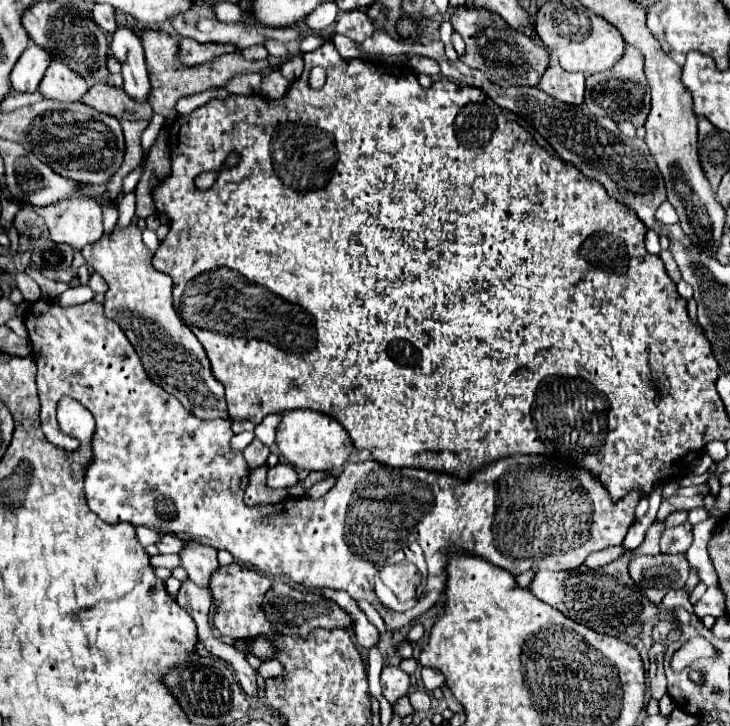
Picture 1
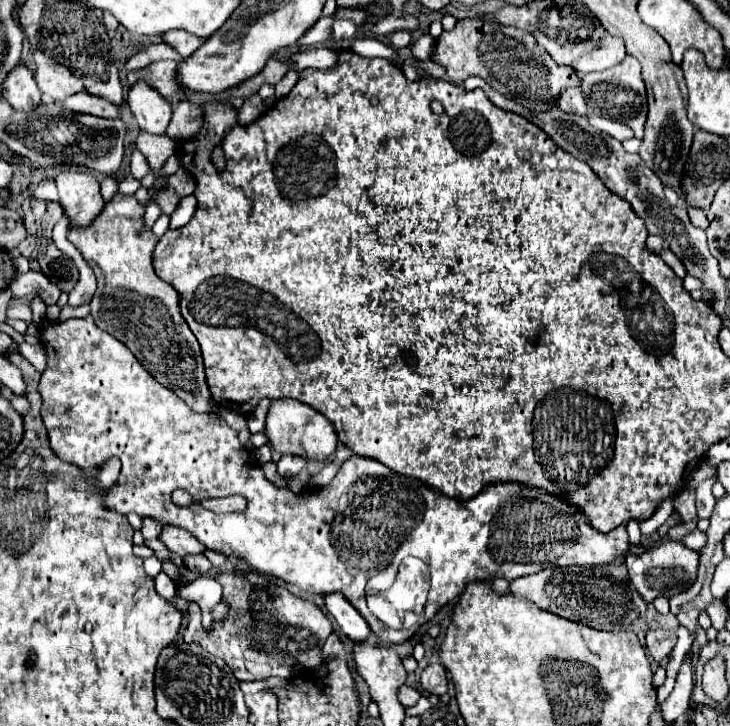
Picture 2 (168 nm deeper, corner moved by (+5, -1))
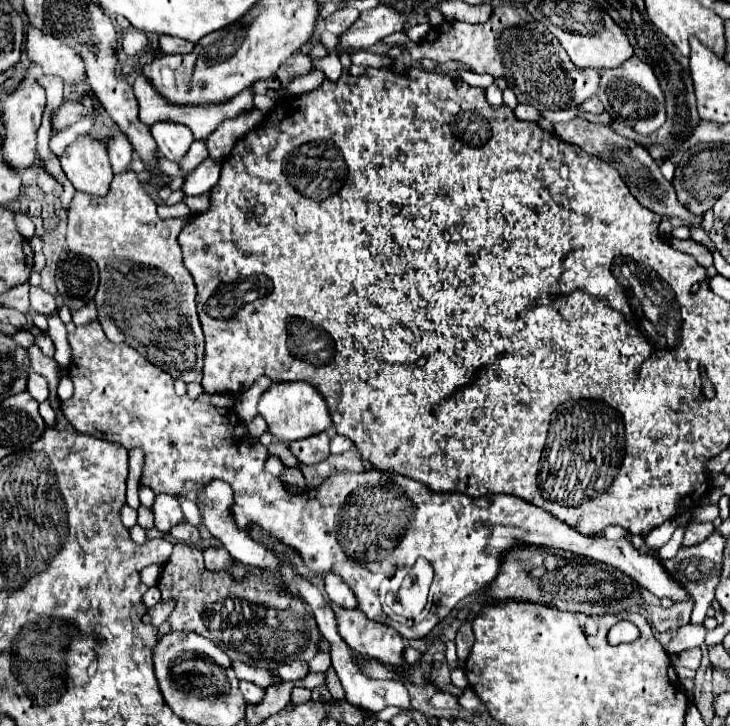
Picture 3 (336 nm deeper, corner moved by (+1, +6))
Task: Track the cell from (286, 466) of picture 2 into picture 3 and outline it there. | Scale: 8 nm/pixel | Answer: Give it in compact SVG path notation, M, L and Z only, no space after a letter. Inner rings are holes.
M325 431L315 433L315 437L307 437L303 441L291 441L289 447L303 465L315 465L329 457L329 435Z

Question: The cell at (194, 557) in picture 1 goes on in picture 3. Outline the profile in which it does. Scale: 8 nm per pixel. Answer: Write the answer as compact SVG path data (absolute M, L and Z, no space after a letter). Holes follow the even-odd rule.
M159 493L155 497L155 503L151 507L153 515L155 515L155 527L161 531L161 533L169 533L169 529L177 523L183 523L185 517L183 517L183 511L177 503L177 499L173 495L167 495L167 493Z

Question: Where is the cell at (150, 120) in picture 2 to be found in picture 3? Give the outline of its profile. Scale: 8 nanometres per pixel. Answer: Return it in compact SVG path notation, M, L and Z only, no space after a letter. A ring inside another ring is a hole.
M169 121L151 125L151 135L159 145L159 153L175 163L179 163L185 157L193 143L193 133L189 127Z

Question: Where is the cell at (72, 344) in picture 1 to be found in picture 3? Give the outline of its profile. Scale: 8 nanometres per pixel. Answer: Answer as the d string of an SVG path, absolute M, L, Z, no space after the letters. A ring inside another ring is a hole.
M91 323L87 327L77 327L75 333L69 335L69 343L73 347L73 361L69 367L69 377L75 383L75 393L71 399L61 403L61 409L69 423L79 433L91 433L99 439L125 445L127 449L141 447L145 451L145 467L141 483L149 485L155 493L163 491L169 495L183 495L187 499L195 499L201 487L205 487L213 479L227 481L235 491L235 519L241 529L251 529L253 525L271 533L275 539L293 547L301 553L305 565L315 573L339 573L343 581L351 587L357 597L357 607L373 621L381 621L391 625L405 639L423 639L439 621L443 621L451 609L467 595L481 591L487 583L491 583L501 565L501 557L507 549L513 547L515 541L525 541L543 547L559 547L573 551L577 555L601 561L623 571L627 577L637 581L641 587L657 595L659 599L667 597L675 603L693 599L679 581L675 581L667 569L663 569L657 557L641 555L629 541L607 541L601 535L587 537L569 525L555 519L549 511L539 509L523 499L511 495L489 495L479 499L469 499L463 493L433 493L425 485L407 479L397 473L381 473L377 469L369 469L367 473L333 473L325 483L317 489L305 489L303 493L291 493L283 487L283 483L265 471L263 463L269 457L267 449L247 435L245 423L229 409L217 409L211 403L193 401L189 397L177 397L173 389L173 377L159 367L151 365L145 357L141 357L129 345L111 345L105 337L99 323ZM419 557L427 559L435 571L431 583L431 609L429 615L413 627L405 627L397 621L387 619L379 605L379 583L391 577L399 569L411 568Z

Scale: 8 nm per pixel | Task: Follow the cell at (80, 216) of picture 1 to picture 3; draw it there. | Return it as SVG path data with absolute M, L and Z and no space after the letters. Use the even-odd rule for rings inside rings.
M79 135L59 159L75 189L91 195L105 195L109 191L113 171L103 139Z

